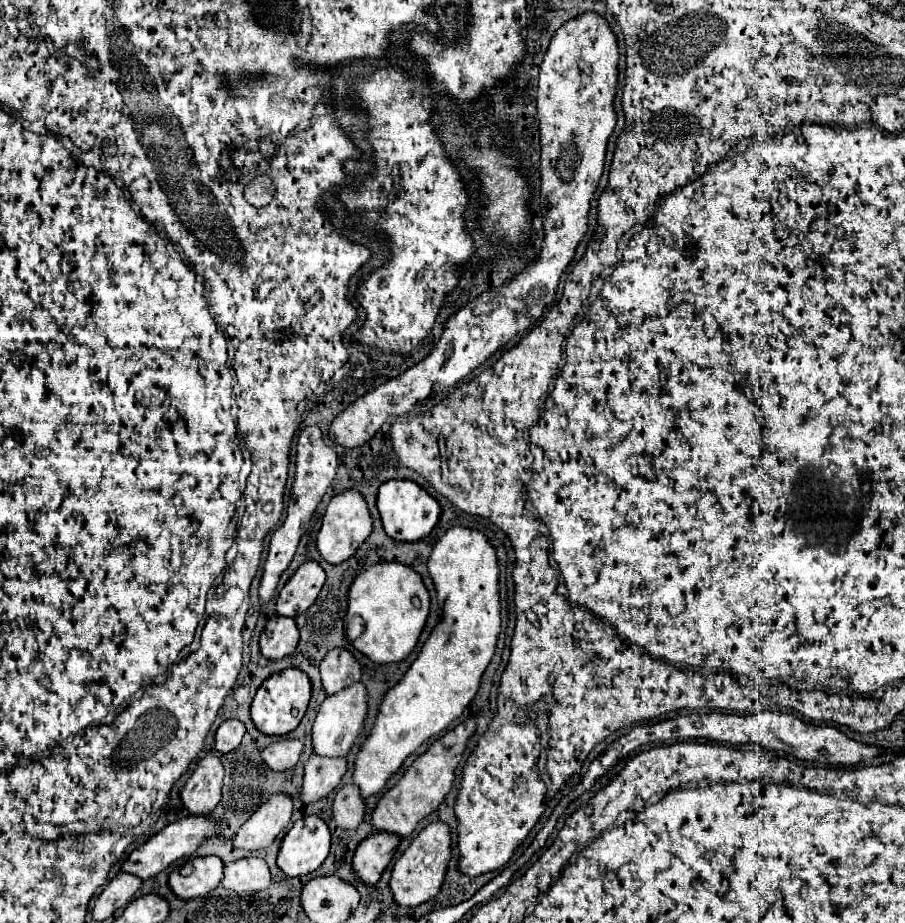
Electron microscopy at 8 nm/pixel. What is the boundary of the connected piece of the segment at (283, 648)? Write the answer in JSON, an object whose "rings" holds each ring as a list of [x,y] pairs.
{"rings":[[[271,617],[259,635],[259,649],[265,659],[277,661],[293,653],[299,641],[299,629],[289,617]]]}

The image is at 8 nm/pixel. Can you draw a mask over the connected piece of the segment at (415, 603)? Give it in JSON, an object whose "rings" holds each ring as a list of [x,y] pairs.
{"rings":[[[377,563],[365,571],[361,571],[351,589],[349,589],[349,597],[347,597],[347,617],[351,619],[353,615],[359,615],[363,619],[363,635],[359,639],[355,639],[351,645],[363,653],[365,657],[369,657],[373,663],[399,663],[403,661],[411,649],[415,647],[421,629],[427,621],[429,615],[429,593],[421,581],[421,575],[415,573],[413,569],[409,569],[407,565],[401,563]]]}

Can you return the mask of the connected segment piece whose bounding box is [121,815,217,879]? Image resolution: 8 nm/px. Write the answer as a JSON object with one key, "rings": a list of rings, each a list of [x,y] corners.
{"rings":[[[187,817],[187,819],[181,819],[181,821],[175,821],[171,825],[167,825],[165,829],[161,829],[157,835],[153,835],[147,843],[143,843],[141,847],[137,847],[129,857],[127,861],[121,865],[121,871],[123,873],[131,873],[131,875],[137,875],[139,879],[149,879],[153,875],[157,875],[159,871],[163,871],[165,867],[169,867],[173,861],[177,861],[179,857],[187,857],[187,855],[193,855],[193,851],[205,841],[205,837],[217,829],[217,823],[213,819],[207,819],[207,817]]]}

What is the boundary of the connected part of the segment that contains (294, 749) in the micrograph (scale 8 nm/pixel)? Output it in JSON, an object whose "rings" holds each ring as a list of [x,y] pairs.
{"rings":[[[283,739],[265,747],[261,751],[261,757],[269,769],[287,771],[297,765],[301,749],[303,749],[303,743],[299,739]]]}

